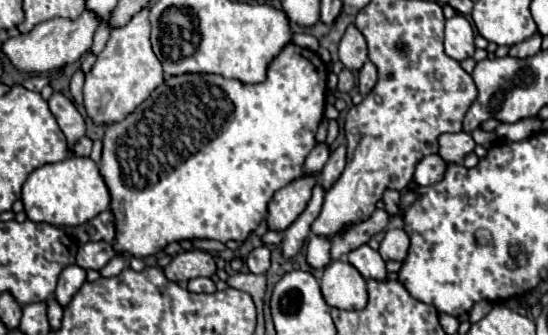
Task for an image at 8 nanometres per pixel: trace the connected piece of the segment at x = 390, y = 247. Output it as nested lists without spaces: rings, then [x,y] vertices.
[[[388,229],[386,237],[382,239],[378,253],[384,261],[404,261],[410,247],[410,239],[402,229]]]

